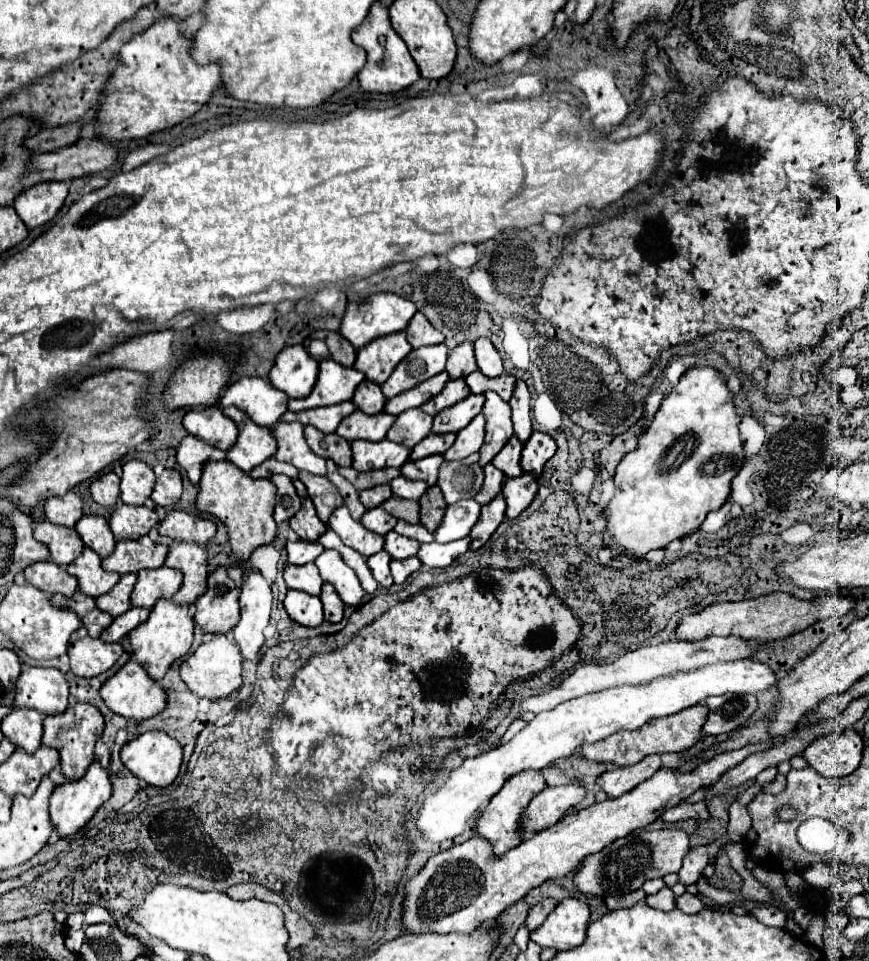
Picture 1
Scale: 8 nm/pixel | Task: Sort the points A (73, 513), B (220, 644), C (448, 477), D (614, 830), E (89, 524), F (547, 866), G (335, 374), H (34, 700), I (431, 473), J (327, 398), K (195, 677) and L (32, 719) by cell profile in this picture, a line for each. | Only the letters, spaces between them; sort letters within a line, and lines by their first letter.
A
B K
C
D F
E
G J
H
I
L

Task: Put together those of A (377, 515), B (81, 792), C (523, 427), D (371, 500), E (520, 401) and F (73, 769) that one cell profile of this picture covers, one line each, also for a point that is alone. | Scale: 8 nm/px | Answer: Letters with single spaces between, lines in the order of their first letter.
A
B
C E
D
F

